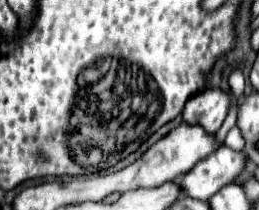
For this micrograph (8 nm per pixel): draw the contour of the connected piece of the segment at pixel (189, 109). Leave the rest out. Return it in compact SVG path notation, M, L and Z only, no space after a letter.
M208 87L192 95L184 105L184 121L198 123L208 133L216 133L230 109L230 95L218 87Z

